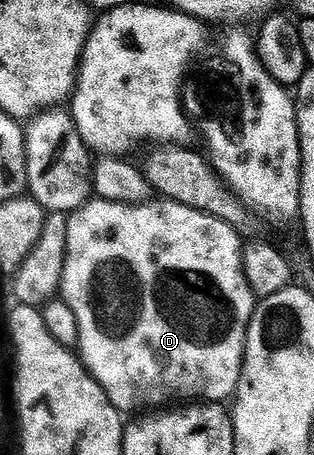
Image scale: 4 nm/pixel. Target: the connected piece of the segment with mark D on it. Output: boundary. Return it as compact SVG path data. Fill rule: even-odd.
M154 198L149 204L144 202L121 202L119 200L89 199L87 204L68 216L68 249L64 263L62 298L74 310L78 318L80 343L78 355L88 372L100 383L110 402L121 414L139 413L141 410L160 410L171 400L176 402L224 402L235 397L240 381L240 371L244 365L244 343L248 341L248 327L256 312L257 297L252 295L246 282L242 266L242 239L228 225L227 219L199 212L190 206L182 206L173 200Z

